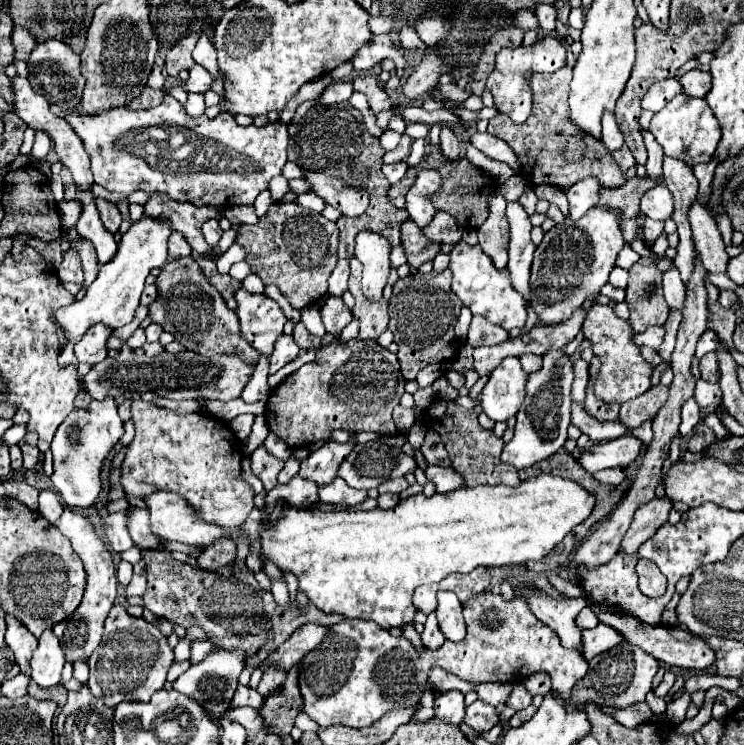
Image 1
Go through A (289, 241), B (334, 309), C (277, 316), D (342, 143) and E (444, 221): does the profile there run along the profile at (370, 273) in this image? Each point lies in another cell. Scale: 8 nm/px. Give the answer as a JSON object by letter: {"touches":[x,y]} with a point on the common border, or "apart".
{"A":"apart","B":"apart","C":"apart","D":{"touches":[372,230]},"E":"apart"}

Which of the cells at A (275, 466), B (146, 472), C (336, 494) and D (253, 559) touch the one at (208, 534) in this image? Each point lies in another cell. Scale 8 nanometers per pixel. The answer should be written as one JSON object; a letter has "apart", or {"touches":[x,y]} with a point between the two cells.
{"A":"apart","B":{"touches":[192,506]},"C":"apart","D":"apart"}

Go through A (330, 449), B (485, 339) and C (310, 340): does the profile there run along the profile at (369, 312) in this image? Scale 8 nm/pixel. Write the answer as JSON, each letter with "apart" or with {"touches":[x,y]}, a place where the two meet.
{"A":"apart","B":"apart","C":"apart"}

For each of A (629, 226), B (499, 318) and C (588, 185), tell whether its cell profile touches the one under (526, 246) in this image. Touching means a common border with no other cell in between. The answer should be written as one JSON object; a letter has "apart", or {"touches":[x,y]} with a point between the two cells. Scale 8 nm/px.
{"A":"apart","B":{"touches":[520,294]},"C":"apart"}

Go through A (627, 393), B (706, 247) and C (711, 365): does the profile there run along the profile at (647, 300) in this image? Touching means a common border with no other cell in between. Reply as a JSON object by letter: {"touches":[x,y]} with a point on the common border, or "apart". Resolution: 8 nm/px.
{"A":{"touches":[630,326]},"B":"apart","C":"apart"}

